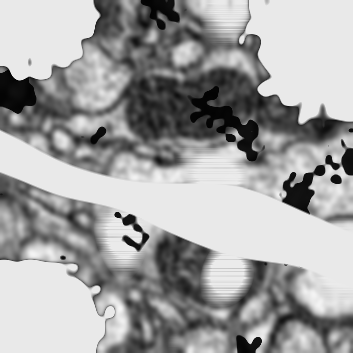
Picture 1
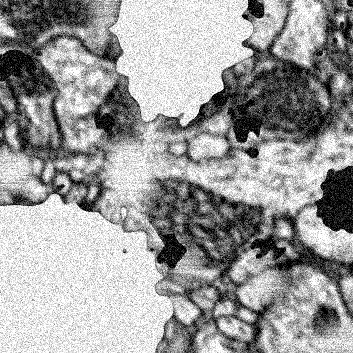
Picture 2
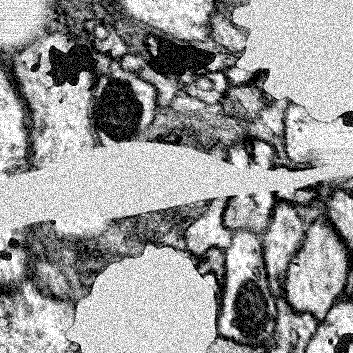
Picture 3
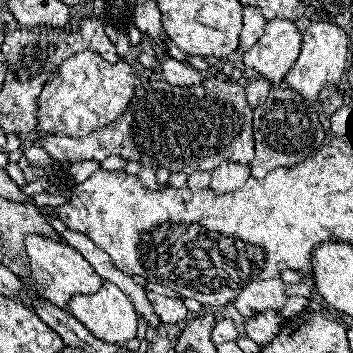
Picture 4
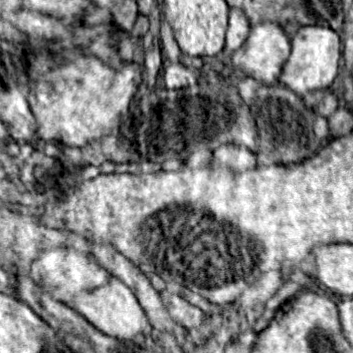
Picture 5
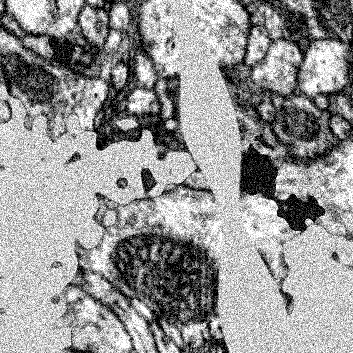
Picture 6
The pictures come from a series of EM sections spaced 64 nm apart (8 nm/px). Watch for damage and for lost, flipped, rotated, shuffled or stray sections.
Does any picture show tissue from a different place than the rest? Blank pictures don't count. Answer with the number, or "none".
3

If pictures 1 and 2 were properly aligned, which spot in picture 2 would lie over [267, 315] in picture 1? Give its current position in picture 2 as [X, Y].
[265, 265]

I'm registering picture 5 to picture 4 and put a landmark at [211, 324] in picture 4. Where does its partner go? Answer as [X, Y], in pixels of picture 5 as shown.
[217, 324]

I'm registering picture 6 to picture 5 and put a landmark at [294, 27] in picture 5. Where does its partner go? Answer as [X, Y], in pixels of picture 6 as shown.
[307, 40]

